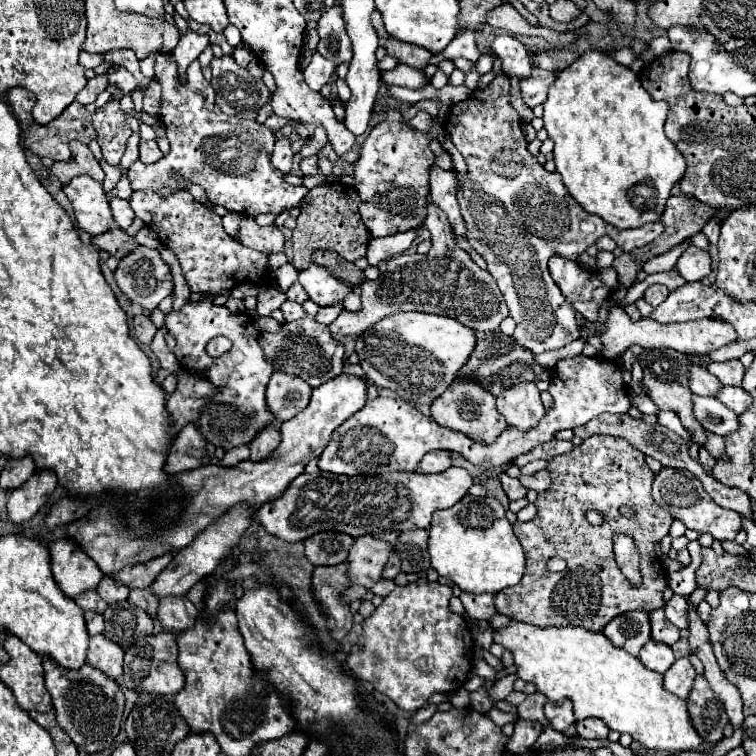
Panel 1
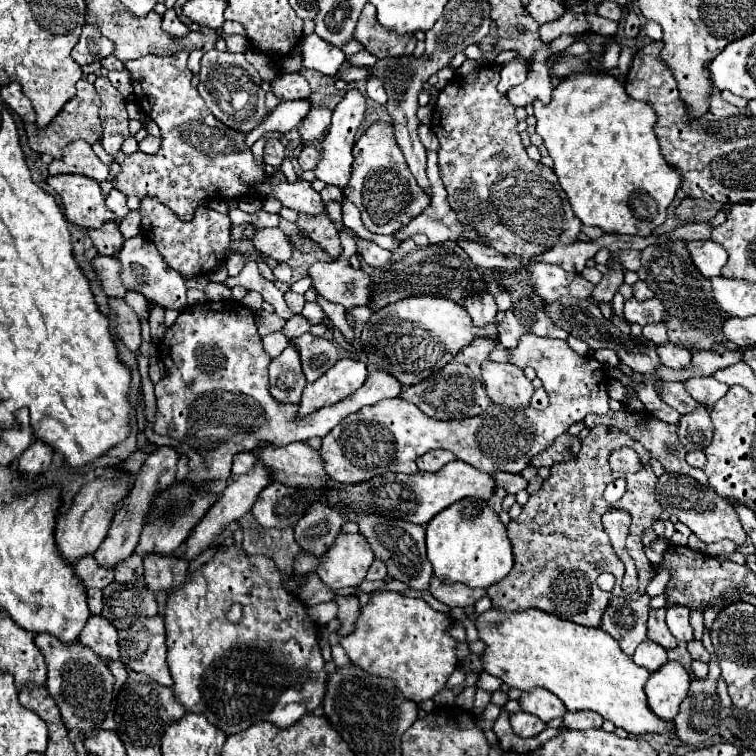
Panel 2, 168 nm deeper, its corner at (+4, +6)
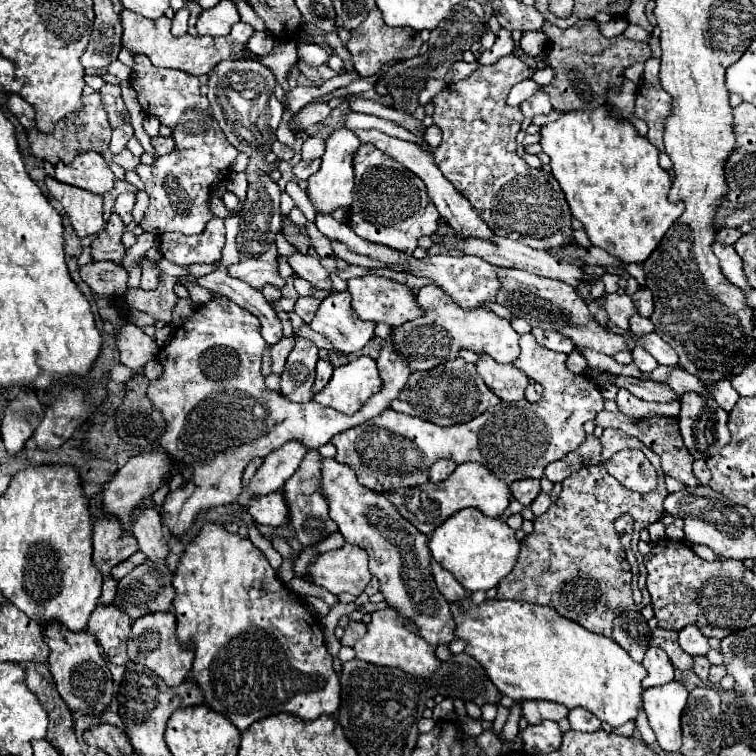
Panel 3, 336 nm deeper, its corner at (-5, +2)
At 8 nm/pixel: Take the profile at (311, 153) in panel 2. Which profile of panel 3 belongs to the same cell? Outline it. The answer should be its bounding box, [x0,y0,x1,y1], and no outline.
[294,159,320,179]

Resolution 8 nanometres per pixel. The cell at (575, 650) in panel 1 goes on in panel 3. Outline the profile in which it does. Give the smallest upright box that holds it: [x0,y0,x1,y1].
[450,597,646,727]

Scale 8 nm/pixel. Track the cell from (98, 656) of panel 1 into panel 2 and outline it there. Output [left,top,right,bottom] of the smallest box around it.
[79,617,119,663]

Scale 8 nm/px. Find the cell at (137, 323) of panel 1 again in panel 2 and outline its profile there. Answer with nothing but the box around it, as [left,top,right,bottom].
[109,299,141,351]

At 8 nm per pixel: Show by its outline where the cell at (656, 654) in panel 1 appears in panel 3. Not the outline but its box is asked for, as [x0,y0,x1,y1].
[642,647,674,689]

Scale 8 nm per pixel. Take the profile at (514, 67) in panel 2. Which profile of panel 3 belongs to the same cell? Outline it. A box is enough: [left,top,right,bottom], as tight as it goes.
[508,79,538,107]

